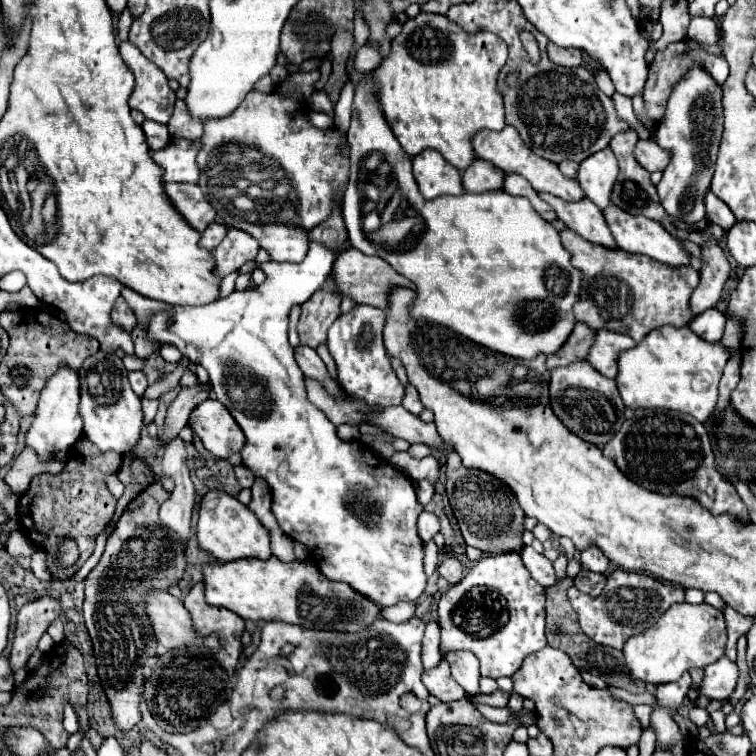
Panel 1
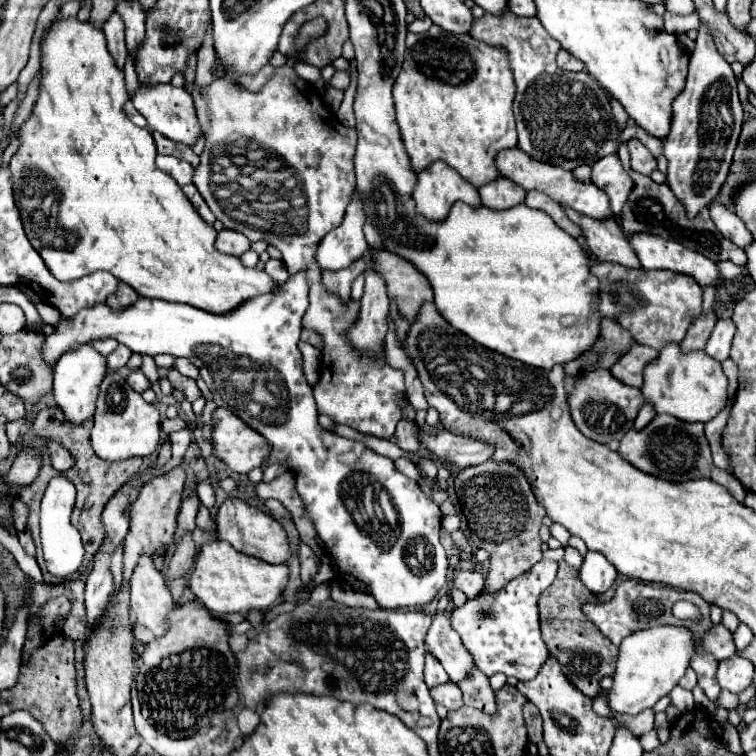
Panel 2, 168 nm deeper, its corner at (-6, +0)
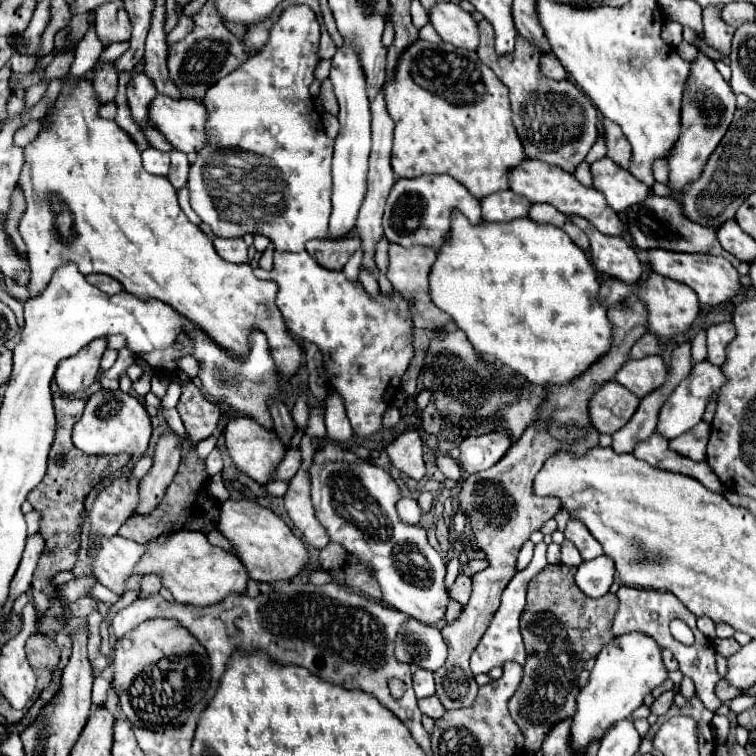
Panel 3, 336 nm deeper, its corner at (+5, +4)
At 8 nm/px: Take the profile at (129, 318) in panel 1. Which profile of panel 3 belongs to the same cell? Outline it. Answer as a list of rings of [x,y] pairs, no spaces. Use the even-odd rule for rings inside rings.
[[[89,274],[87,280],[89,280],[91,284],[95,284],[95,286],[97,286],[101,292],[105,292],[105,294],[117,294],[117,292],[123,288],[115,278],[105,276],[105,274]]]

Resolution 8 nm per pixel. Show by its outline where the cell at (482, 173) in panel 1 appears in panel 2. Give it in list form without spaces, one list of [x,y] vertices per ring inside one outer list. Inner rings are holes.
[[[498,178],[496,182],[478,188],[478,192],[482,196],[482,204],[492,210],[508,210],[512,206],[524,204],[526,198],[526,192],[508,178]]]

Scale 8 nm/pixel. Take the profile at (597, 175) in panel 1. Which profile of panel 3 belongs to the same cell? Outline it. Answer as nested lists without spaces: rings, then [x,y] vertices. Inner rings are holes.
[[[599,158],[591,164],[593,174],[593,188],[599,190],[607,204],[621,212],[641,200],[645,200],[645,194],[649,194],[651,188],[647,188],[643,182],[639,182],[629,170],[623,170],[609,158]]]

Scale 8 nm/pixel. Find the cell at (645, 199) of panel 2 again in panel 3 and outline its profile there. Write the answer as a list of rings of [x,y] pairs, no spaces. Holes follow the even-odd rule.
[[[649,192],[649,196],[627,208],[625,212],[625,222],[629,228],[629,234],[639,250],[651,250],[651,248],[665,248],[665,250],[675,250],[675,252],[701,252],[701,254],[721,254],[725,256],[741,274],[747,274],[749,264],[737,260],[733,254],[723,250],[723,246],[717,242],[717,236],[713,228],[701,226],[693,220],[689,220],[683,214],[683,206],[675,196],[659,196],[655,192]]]

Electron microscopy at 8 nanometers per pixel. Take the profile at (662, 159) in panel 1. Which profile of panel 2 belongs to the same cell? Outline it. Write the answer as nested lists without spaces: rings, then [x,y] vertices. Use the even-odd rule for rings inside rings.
[[[636,138],[628,140],[628,150],[630,150],[630,168],[634,172],[650,176],[656,170],[656,160],[648,152],[648,148],[642,146],[640,140],[636,140]]]

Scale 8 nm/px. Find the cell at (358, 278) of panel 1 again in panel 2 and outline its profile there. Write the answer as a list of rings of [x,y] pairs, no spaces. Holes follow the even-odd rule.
[[[380,250],[372,254],[374,266],[384,276],[388,294],[396,302],[398,310],[412,322],[416,320],[420,306],[432,302],[432,286],[426,276],[422,276],[406,258]]]

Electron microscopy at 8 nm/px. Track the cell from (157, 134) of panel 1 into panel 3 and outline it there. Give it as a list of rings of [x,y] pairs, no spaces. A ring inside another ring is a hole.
[[[169,150],[171,156],[171,170],[169,170],[169,182],[179,190],[187,184],[187,172],[189,172],[189,162],[187,156],[177,152],[177,150]]]

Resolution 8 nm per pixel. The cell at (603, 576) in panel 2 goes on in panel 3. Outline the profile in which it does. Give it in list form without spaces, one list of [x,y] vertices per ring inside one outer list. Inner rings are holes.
[[[597,556],[589,562],[583,562],[577,568],[575,582],[577,586],[591,598],[601,598],[609,592],[609,586],[613,584],[613,560],[605,556]]]

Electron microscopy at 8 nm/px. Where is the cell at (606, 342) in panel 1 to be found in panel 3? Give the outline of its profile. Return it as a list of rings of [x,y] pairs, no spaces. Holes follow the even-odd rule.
[[[645,356],[641,360],[629,360],[617,370],[615,380],[629,388],[637,398],[643,398],[665,380],[665,362],[661,356]]]

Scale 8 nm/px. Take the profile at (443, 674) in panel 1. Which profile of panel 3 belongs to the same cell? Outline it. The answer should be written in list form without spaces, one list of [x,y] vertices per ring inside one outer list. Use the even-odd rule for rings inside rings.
[[[437,694],[421,698],[419,700],[419,708],[421,708],[423,714],[427,714],[431,718],[441,718],[441,714],[445,714],[445,708],[443,708],[443,704],[441,704],[441,700],[439,700]]]

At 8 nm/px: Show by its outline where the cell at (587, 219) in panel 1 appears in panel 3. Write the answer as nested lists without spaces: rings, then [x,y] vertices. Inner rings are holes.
[[[567,216],[589,236],[589,256],[593,266],[605,276],[617,276],[623,282],[637,282],[641,278],[641,262],[637,252],[621,238],[601,234],[595,226],[589,226],[579,216]]]

